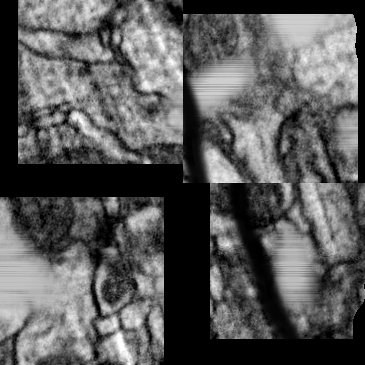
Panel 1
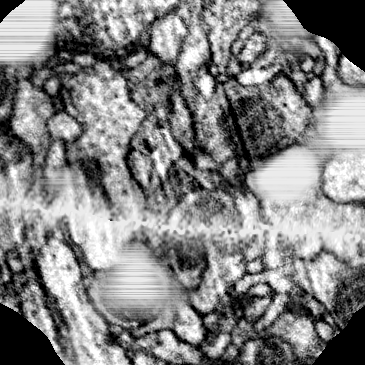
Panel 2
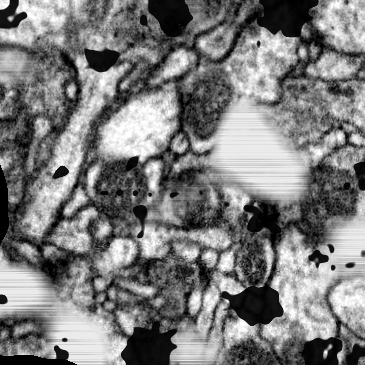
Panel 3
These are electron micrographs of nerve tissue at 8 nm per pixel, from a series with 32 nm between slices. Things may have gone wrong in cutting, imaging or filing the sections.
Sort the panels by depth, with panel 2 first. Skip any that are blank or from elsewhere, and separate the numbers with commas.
2, 1, 3

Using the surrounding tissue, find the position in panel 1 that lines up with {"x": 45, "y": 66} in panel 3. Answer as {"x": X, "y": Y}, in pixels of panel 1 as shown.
{"x": 316, "y": 124}

